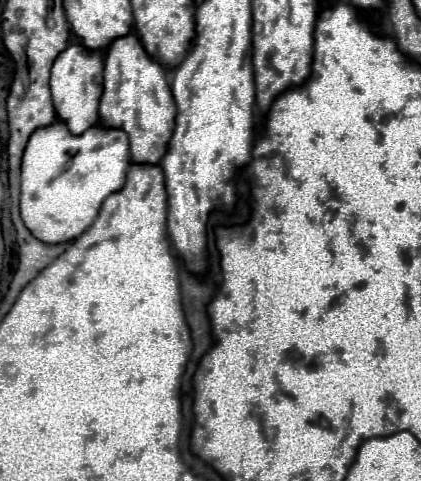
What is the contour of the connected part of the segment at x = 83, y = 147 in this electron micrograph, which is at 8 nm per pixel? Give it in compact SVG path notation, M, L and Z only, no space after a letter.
M55 120L47 128L37 128L27 142L21 162L21 218L25 226L37 240L45 244L59 244L77 238L93 224L103 200L111 192L123 188L129 164L129 138L121 128L95 124L79 136L73 136L63 120Z

